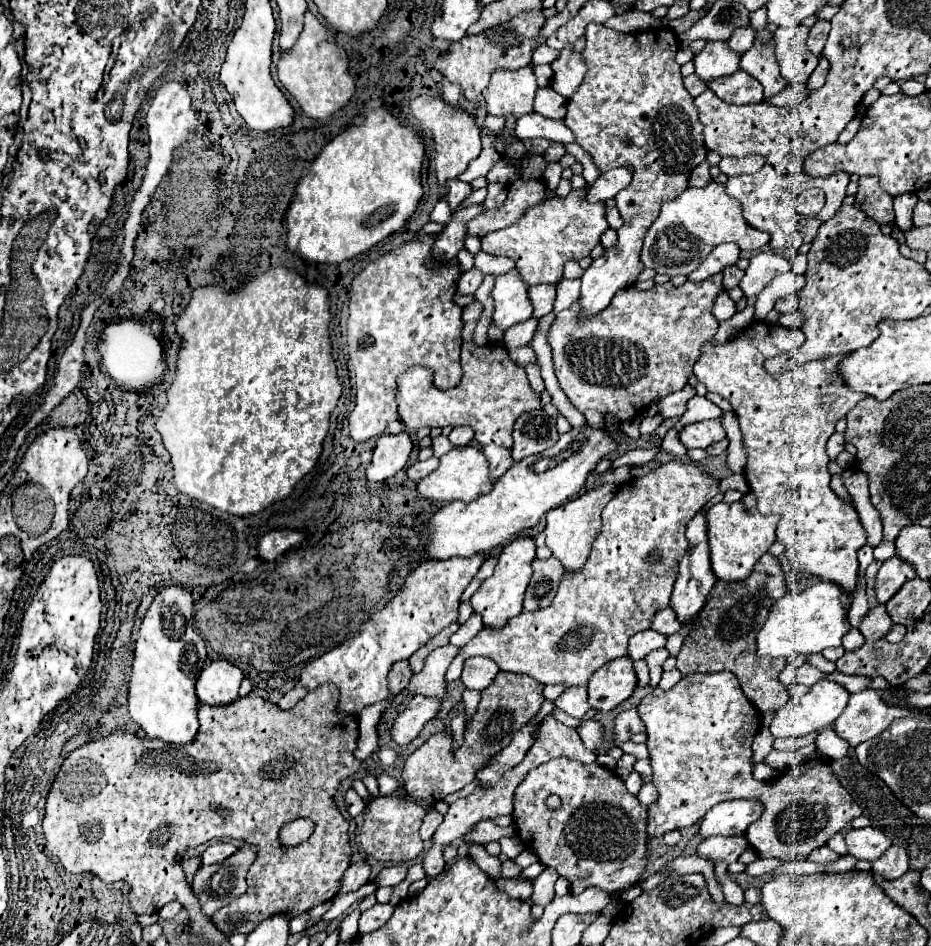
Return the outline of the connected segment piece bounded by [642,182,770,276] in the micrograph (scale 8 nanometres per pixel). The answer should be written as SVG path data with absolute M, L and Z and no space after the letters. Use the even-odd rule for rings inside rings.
M710 182L704 188L688 188L676 200L664 202L660 216L650 226L644 238L642 262L646 268L656 270L656 274L688 276L700 266L700 262L712 252L712 248L722 242L734 242L740 246L740 250L760 250L770 242L770 238L768 234L748 226L742 216L740 204L736 202L736 198L730 198L726 194L722 184Z

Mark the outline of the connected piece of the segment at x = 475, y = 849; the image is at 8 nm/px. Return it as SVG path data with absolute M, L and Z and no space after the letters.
M472 844L470 850L468 850L468 854L470 854L472 858L476 858L476 864L478 864L490 878L496 880L496 878L502 876L502 874L500 874L500 868L502 868L500 858L498 858L498 856L490 856L490 854L484 850L484 846Z

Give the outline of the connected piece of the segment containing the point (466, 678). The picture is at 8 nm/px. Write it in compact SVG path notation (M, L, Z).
M474 656L474 658L468 658L464 662L464 668L462 668L462 676L460 680L464 682L466 688L470 690L484 690L488 686L488 682L492 682L492 678L498 674L498 666L496 662L492 662L490 658L480 658L480 656Z

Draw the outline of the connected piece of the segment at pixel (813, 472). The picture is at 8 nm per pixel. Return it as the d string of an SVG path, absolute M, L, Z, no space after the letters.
M754 320L750 322L736 338L726 340L724 344L716 344L714 340L706 342L700 348L700 358L694 364L694 376L702 382L710 392L718 392L730 400L734 406L734 414L740 422L740 430L744 436L744 446L748 454L748 462L744 468L750 492L758 500L760 514L780 514L778 522L778 540L784 544L784 556L790 560L792 568L798 572L806 572L818 576L826 582L836 582L842 590L840 600L844 604L850 602L856 576L858 576L858 550L866 544L866 530L858 520L858 512L852 504L840 500L836 492L830 488L830 472L828 472L828 454L826 440L834 432L834 426L840 418L844 418L860 400L866 398L864 392L854 392L844 386L840 378L838 364L846 354L830 356L824 360L808 362L796 370L772 376L764 368L764 360L772 358L780 352L786 352L792 346L804 344L804 332L800 328L784 328L776 322Z

